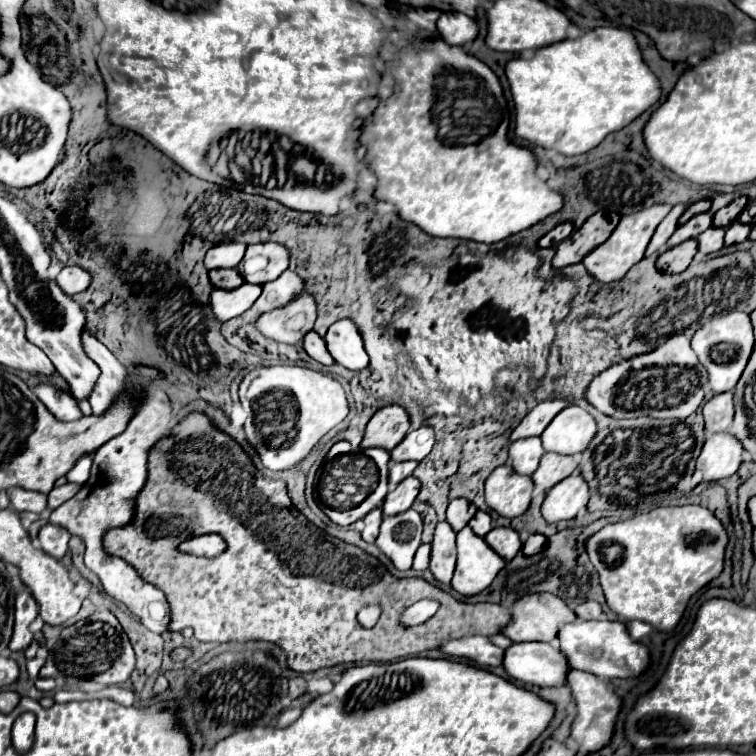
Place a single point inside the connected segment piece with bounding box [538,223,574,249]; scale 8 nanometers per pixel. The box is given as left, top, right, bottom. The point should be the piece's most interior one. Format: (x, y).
(559, 233)

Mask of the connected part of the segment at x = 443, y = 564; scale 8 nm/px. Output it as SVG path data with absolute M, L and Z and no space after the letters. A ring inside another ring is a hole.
M440 523L432 541L430 571L438 583L450 583L456 565L456 533L448 523Z

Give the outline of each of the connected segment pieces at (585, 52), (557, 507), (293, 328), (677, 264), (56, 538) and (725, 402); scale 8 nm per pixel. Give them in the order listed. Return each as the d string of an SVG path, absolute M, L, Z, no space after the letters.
M598 27L594 31L588 31L588 33L582 33L580 37L576 39L568 39L568 41L560 41L560 43L554 43L554 45L548 45L548 47L542 47L536 51L536 55L532 59L514 59L506 65L506 75L508 75L508 81L510 81L510 89L512 89L512 95L514 95L514 103L516 103L516 129L514 129L514 135L518 139L524 139L532 145L540 145L544 149L556 149L558 153L564 153L564 155L580 155L580 153L588 153L592 151L594 147L598 147L606 135L610 133L616 133L624 127L628 127L636 117L640 117L644 111L648 111L652 105L660 103L662 101L662 87L660 87L660 81L658 77L654 75L654 71L646 65L646 61L642 59L642 51L638 47L638 41L634 37L632 31L628 29L616 29L616 27Z
M574 473L554 485L552 491L548 491L544 503L542 503L542 517L548 523L558 523L564 519L574 519L576 513L586 507L590 499L588 483L580 473Z
M302 293L290 305L264 313L258 319L256 327L262 335L274 341L298 345L304 339L304 335L312 331L314 321L316 321L316 301L308 293Z
M696 239L684 241L682 245L678 245L674 249L668 249L666 253L662 253L658 257L658 261L656 261L656 267L662 273L682 273L692 263L696 251L698 251Z
M44 525L40 529L40 543L42 543L42 551L54 559L62 559L68 553L68 539L70 533L66 529L60 529L56 525Z
M722 393L722 395L714 395L706 405L704 405L704 434L705 442L708 437L712 437L712 433L720 433L726 431L728 425L734 419L734 401L732 401L734 393Z

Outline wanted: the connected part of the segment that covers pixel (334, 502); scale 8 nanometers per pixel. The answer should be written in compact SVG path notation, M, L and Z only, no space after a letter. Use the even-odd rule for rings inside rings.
M358 449L348 455L330 455L324 461L320 481L318 481L318 505L336 525L352 525L354 521L366 517L374 507L382 505L388 495L388 461L390 453L384 449Z

